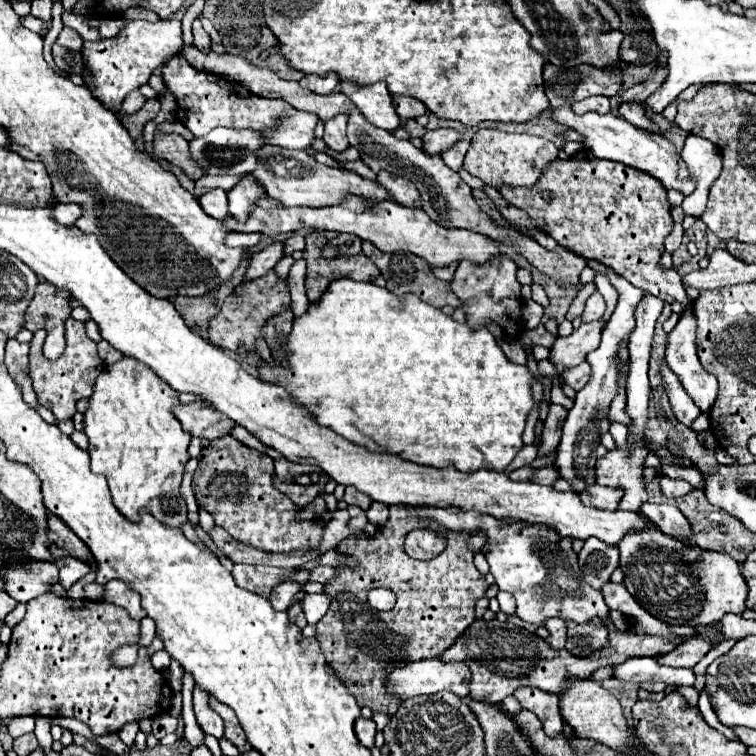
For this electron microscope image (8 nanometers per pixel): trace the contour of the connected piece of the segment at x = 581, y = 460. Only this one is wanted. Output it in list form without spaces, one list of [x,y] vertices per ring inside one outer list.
[[[610,268],[606,272],[610,276],[612,286],[618,290],[620,298],[618,298],[618,306],[612,314],[612,318],[608,320],[604,332],[602,332],[602,342],[596,350],[592,350],[586,356],[586,362],[592,368],[592,376],[590,382],[576,394],[574,400],[574,408],[570,410],[566,422],[564,422],[564,432],[562,432],[562,440],[558,446],[558,456],[554,466],[560,470],[560,478],[566,478],[574,492],[582,492],[584,488],[588,488],[590,484],[596,482],[596,474],[594,474],[594,466],[596,466],[596,448],[600,444],[600,434],[608,432],[608,408],[610,402],[614,400],[614,396],[618,394],[620,388],[620,370],[622,370],[622,358],[620,358],[620,348],[622,342],[628,342],[636,320],[634,320],[634,310],[640,302],[640,298],[644,298],[644,290],[632,286],[628,280],[620,278],[618,274],[614,274]]]

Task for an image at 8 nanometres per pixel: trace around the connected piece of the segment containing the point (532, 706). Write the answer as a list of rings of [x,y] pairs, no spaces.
[[[524,686],[524,688],[516,690],[514,696],[526,710],[534,712],[540,718],[542,728],[548,736],[554,738],[554,736],[562,734],[564,720],[562,720],[560,710],[558,710],[558,696],[556,694],[548,694],[548,692]]]

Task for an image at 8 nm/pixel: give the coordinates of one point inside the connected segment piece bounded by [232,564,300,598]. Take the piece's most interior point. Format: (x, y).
(261, 580)

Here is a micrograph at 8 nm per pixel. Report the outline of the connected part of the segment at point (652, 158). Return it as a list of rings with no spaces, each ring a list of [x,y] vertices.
[[[560,106],[552,110],[552,120],[576,130],[582,136],[582,144],[586,150],[590,150],[596,158],[606,158],[606,160],[614,160],[614,162],[622,162],[626,166],[644,170],[648,174],[652,174],[654,178],[658,178],[668,190],[676,188],[680,190],[684,196],[688,196],[694,190],[694,184],[690,182],[688,170],[684,160],[680,158],[680,152],[676,154],[676,148],[670,140],[666,140],[660,134],[652,134],[646,130],[640,130],[636,126],[632,126],[630,122],[626,122],[624,118],[608,112],[608,114],[596,114],[596,112],[588,112],[584,116],[578,116],[570,106]]]

